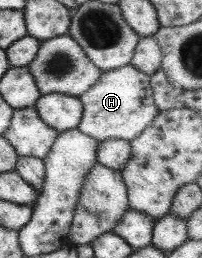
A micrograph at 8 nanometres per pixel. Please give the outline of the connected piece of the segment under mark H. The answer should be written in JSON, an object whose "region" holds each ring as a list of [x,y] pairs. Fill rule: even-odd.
{"region":[[[130,63],[120,68],[102,71],[96,83],[78,95],[83,109],[78,131],[100,142],[106,139],[132,140],[138,136],[159,113],[154,105],[150,78]]]}

